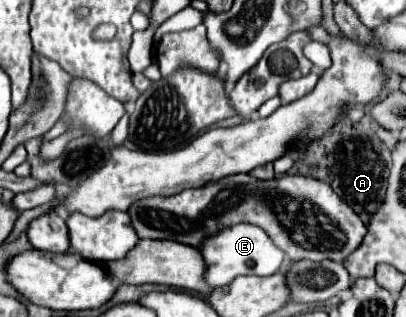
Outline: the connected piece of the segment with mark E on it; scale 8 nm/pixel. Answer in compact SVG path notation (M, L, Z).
M237 224L237 226L229 226L229 230L217 232L213 234L213 238L205 238L205 246L197 248L207 264L205 268L205 282L209 282L209 286L217 288L217 286L225 286L229 284L235 276L241 274L253 274L253 276L271 276L275 274L285 258L285 252L279 250L269 236L253 226L253 224Z

